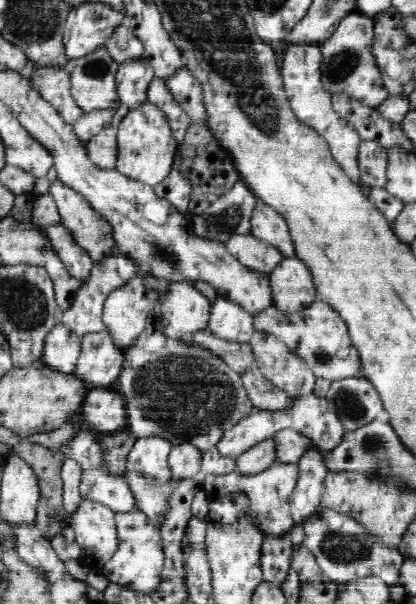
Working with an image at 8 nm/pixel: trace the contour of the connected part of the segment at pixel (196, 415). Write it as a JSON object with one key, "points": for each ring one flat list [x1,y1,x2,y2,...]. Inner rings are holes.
{"points":[[159,293,153,309,147,316,147,325,144,333,134,346,123,351,123,367,118,383,119,392,124,396,127,405,129,432,137,438,162,439,172,447,192,445,204,453,221,441,226,431,231,431,239,421,250,417,250,414,259,410,249,398,244,380,236,370,228,366,226,360,214,354,204,344,187,337,172,338,166,334,166,320,162,316,166,301,166,293]]}

